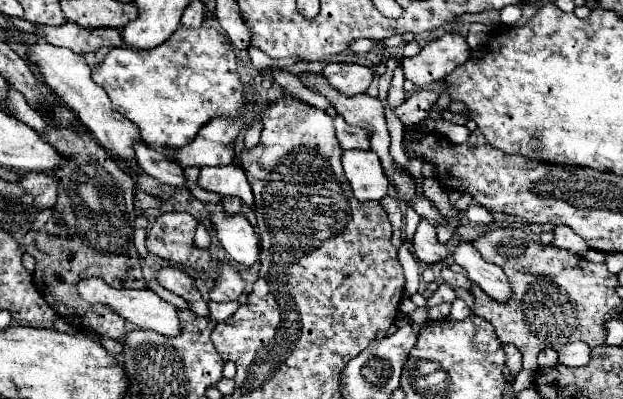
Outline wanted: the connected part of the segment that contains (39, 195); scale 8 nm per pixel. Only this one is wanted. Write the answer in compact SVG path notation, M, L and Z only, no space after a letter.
M27 173L23 175L23 179L19 181L19 185L33 195L35 209L47 209L47 207L55 207L57 201L57 181L51 175L45 173Z

